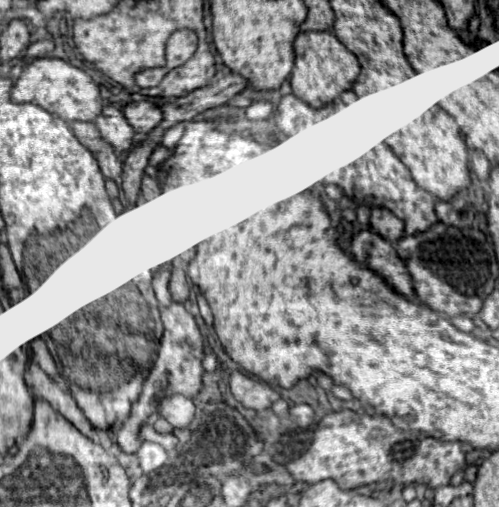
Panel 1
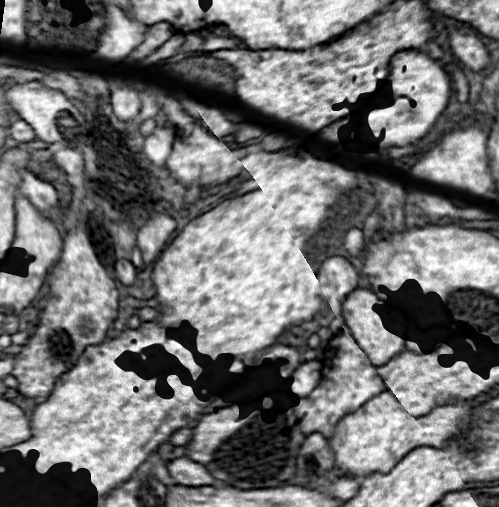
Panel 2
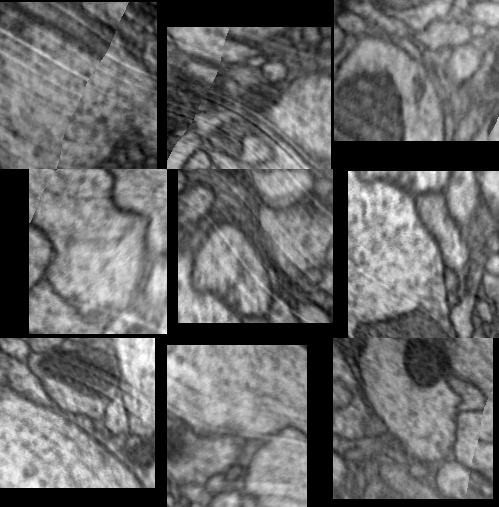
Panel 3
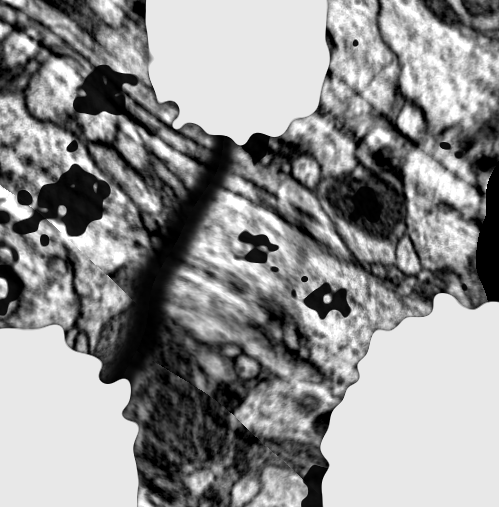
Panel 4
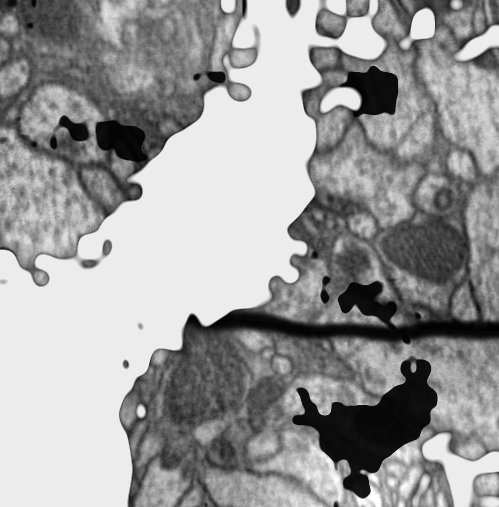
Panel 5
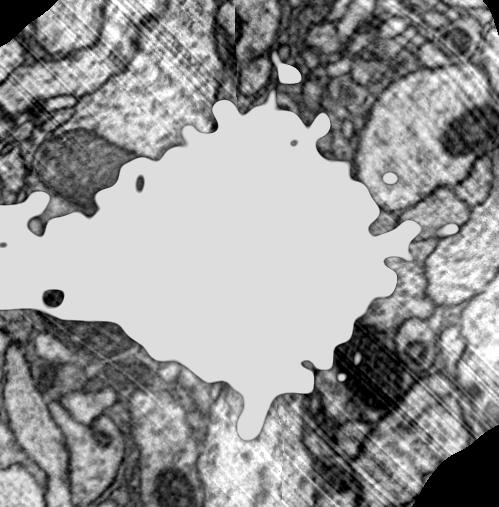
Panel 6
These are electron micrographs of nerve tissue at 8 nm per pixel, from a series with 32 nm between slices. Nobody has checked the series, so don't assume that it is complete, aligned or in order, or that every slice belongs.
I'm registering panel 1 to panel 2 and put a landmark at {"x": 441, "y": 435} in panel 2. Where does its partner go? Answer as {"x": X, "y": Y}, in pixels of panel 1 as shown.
{"x": 420, "y": 2}

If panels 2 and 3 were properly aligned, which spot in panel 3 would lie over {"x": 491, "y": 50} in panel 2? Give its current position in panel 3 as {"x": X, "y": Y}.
{"x": 195, "y": 179}

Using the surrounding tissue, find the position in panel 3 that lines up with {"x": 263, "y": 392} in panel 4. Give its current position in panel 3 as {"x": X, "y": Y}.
{"x": 297, "y": 94}

